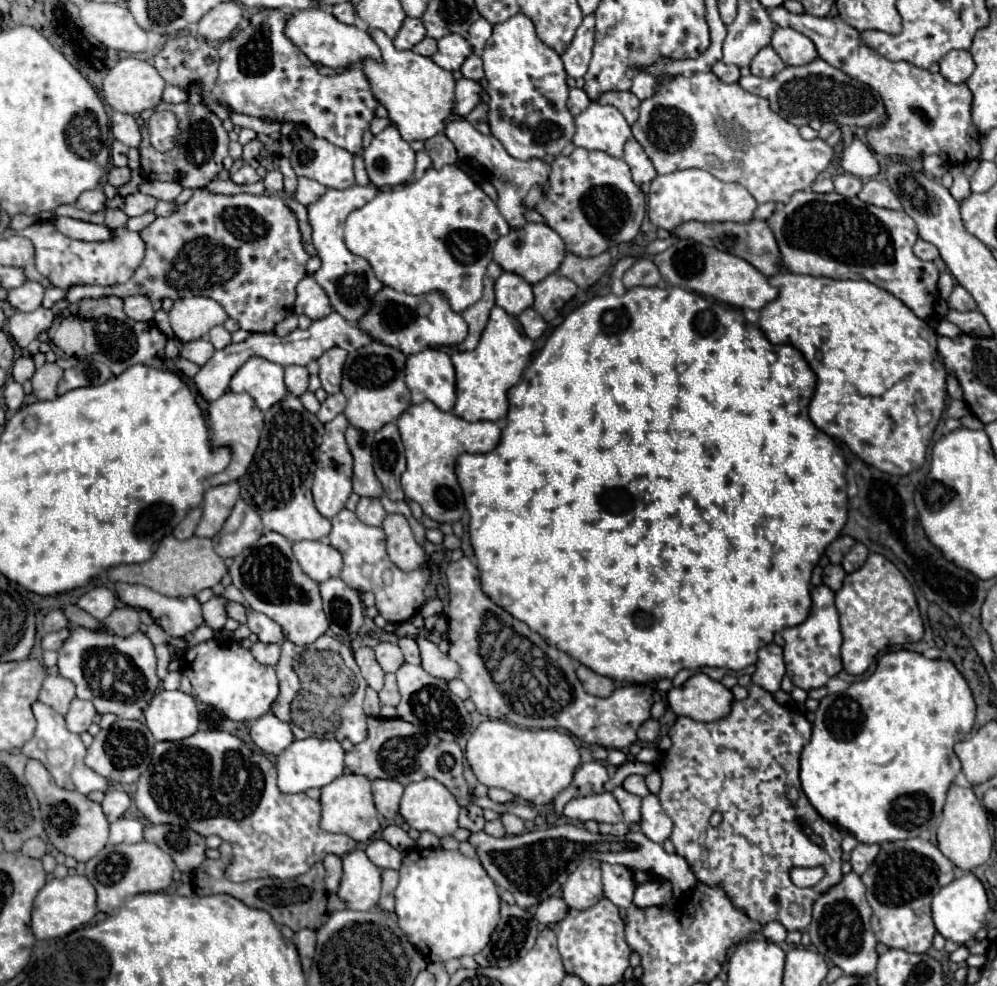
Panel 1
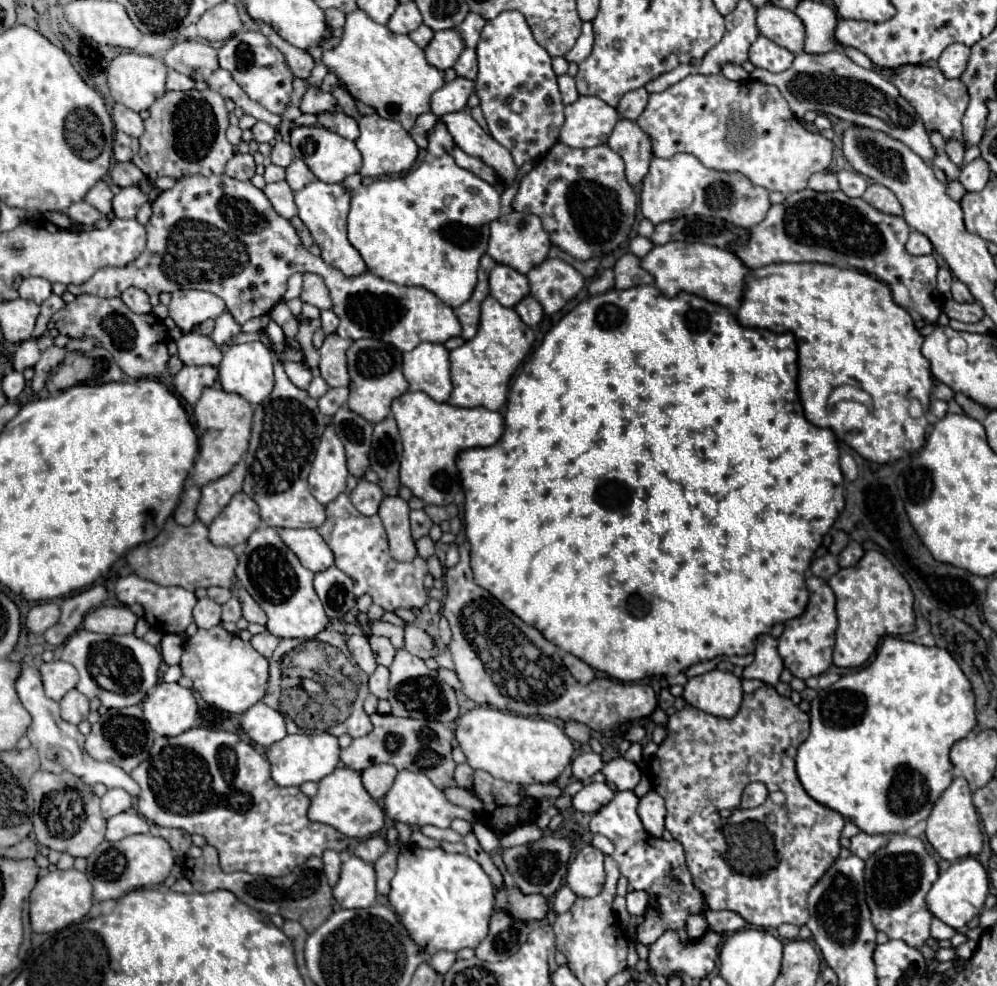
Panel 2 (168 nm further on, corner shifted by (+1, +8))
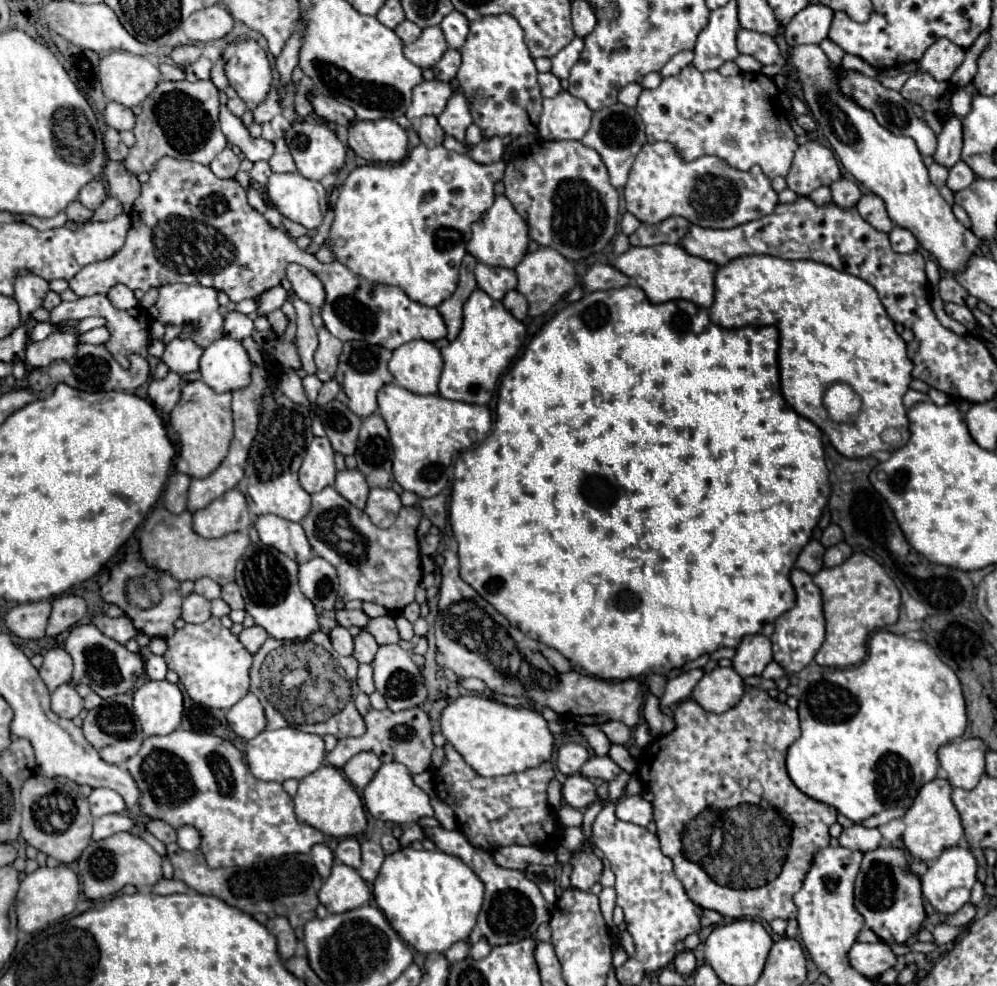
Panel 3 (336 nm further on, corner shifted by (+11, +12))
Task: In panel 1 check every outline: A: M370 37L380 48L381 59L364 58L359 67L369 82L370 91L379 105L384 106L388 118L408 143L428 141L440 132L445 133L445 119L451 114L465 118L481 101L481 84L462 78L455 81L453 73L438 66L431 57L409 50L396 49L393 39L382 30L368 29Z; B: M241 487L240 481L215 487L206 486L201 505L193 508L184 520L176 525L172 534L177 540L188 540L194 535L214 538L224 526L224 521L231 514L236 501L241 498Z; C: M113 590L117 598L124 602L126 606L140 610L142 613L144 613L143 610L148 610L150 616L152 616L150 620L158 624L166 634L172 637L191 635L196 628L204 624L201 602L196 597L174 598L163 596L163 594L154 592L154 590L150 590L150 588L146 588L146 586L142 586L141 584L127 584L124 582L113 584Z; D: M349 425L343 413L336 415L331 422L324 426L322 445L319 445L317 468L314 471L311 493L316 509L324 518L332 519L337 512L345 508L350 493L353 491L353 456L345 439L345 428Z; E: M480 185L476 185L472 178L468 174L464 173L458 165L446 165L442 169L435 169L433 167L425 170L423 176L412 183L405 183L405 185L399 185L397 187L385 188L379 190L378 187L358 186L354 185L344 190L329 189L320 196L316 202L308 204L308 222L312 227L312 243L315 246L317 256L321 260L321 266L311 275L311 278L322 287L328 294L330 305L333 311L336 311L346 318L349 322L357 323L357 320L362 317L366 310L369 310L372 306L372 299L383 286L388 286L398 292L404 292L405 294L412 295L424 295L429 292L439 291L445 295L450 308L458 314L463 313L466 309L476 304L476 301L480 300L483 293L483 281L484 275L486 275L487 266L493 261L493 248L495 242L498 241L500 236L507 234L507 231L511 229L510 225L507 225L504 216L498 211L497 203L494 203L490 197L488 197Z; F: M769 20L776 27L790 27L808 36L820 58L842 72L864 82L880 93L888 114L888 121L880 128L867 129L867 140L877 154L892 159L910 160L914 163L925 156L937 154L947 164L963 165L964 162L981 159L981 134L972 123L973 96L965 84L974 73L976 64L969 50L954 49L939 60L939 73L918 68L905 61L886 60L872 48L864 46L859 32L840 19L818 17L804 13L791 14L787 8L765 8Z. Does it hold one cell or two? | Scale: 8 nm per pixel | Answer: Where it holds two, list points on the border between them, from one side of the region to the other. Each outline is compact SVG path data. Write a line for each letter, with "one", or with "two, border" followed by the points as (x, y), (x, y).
A: two, border (456, 81), (451, 106), (452, 113)
B: two, border (201, 505), (201, 516), (196, 524), (195, 534)
C: one
D: one
E: two, border (379, 190), (345, 219), (343, 241), (354, 254), (369, 263), (383, 285)
F: two, border (939, 73), (949, 81), (964, 83)

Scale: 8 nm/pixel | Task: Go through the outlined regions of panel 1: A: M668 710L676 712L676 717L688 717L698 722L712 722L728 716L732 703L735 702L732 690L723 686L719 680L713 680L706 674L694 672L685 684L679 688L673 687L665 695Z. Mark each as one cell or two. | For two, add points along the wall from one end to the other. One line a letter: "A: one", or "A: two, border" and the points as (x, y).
A: one

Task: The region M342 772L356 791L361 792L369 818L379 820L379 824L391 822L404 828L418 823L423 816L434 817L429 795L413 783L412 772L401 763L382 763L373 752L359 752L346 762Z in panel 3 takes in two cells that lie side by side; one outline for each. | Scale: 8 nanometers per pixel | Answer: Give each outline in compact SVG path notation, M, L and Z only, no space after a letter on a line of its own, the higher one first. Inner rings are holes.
M359 752L346 762L342 772L356 791L361 792L375 776L381 764L381 760L378 760L378 756L373 752Z
M401 763L381 764L375 776L361 791L364 809L371 820L375 818L375 820L379 820L379 824L391 822L391 824L404 828L418 823L423 816L434 817L429 795L413 783L411 774L412 772Z

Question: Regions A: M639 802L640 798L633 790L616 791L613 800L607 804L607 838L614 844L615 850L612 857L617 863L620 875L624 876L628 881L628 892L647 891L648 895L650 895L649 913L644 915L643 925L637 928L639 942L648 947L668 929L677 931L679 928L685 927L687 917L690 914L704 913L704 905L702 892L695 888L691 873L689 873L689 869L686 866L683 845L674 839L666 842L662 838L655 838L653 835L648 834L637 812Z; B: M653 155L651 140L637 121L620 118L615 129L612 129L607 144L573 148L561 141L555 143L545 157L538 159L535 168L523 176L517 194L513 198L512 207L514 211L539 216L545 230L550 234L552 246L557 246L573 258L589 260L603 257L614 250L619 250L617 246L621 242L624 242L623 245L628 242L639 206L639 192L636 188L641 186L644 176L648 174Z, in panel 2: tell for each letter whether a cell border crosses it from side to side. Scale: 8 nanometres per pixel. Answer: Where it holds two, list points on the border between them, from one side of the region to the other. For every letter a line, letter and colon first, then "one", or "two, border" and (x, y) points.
A: one
B: two, border (607, 144), (622, 159), (625, 177), (635, 188)

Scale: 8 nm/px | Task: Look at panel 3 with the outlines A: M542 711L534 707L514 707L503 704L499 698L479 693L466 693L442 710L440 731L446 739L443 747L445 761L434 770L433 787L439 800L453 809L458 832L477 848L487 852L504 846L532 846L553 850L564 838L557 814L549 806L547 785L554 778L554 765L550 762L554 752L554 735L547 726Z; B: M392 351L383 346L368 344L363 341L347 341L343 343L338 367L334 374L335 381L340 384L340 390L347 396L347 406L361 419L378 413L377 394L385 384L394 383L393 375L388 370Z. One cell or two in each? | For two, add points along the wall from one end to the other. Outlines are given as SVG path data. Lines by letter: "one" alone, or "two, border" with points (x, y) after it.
A: two, border (446, 742), (468, 765), (486, 776), (523, 771), (549, 761)
B: one

